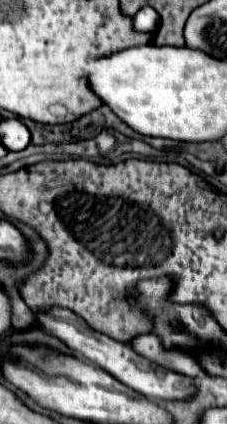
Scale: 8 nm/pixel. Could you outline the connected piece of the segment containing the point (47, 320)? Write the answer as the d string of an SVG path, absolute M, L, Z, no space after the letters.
M51 309L49 313L35 315L35 319L51 335L55 335L63 343L67 343L71 349L81 353L85 359L103 367L113 377L117 377L121 383L125 383L127 387L143 393L149 399L155 399L155 401L185 401L187 397L195 395L195 389L191 389L191 381L193 381L191 377L183 377L179 373L171 373L169 369L159 369L159 365L151 365L151 361L147 361L145 357L139 357L139 353L135 353L129 345L119 343L119 341L115 341L115 339L111 339L103 333L93 331L81 317L77 317L69 309Z

